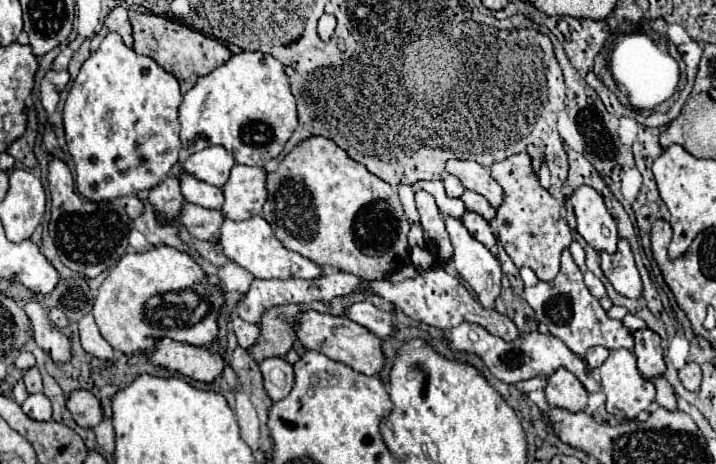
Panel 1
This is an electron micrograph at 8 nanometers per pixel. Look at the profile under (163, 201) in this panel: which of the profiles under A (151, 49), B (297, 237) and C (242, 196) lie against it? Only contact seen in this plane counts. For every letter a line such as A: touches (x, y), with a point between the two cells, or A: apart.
A: apart
B: apart
C: apart

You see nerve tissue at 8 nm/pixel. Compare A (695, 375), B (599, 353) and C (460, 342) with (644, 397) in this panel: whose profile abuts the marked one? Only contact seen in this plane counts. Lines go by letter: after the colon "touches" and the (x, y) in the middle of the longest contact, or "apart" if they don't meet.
A: apart
B: touches (604, 360)
C: touches (599, 381)

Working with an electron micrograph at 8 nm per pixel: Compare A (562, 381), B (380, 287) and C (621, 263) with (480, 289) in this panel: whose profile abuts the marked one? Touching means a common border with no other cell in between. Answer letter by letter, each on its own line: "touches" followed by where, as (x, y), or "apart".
A: apart
B: touches (481, 304)
C: apart

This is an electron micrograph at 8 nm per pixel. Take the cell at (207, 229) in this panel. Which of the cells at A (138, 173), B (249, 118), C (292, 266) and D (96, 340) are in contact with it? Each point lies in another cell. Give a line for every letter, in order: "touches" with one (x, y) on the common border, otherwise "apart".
A: apart
B: apart
C: touches (219, 229)
D: apart

